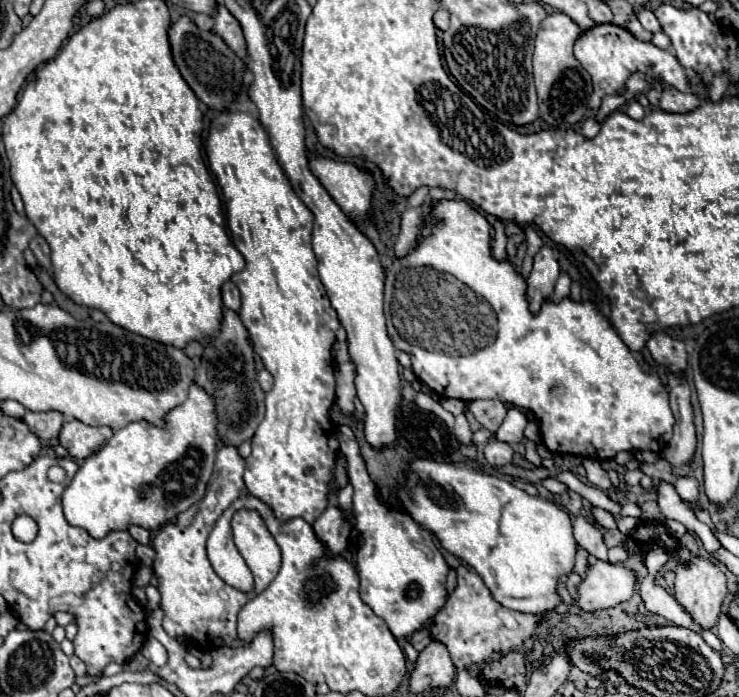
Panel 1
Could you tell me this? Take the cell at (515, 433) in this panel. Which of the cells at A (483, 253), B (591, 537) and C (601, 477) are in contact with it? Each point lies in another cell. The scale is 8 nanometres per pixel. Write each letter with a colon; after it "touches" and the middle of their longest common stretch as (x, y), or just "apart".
A: touches (520, 409)
B: apart
C: apart

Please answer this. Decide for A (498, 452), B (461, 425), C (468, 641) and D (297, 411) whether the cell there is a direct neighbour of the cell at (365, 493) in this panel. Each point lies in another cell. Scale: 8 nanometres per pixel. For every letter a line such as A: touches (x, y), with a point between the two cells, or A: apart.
A: apart
B: apart
C: touches (442, 607)
D: touches (337, 440)

